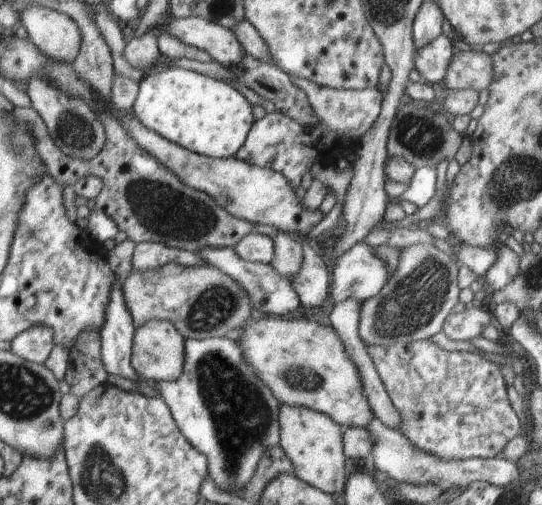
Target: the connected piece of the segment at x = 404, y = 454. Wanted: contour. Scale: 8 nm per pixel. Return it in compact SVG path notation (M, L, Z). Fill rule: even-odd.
M377 418L368 423L366 429L371 432L374 444L372 447L372 463L375 470L395 479L397 483L413 483L423 485L428 483L459 486L465 488L473 481L485 481L491 485L507 485L518 474L516 463L500 457L489 459L469 458L467 460L444 460L434 453L416 448L404 434L389 429Z

